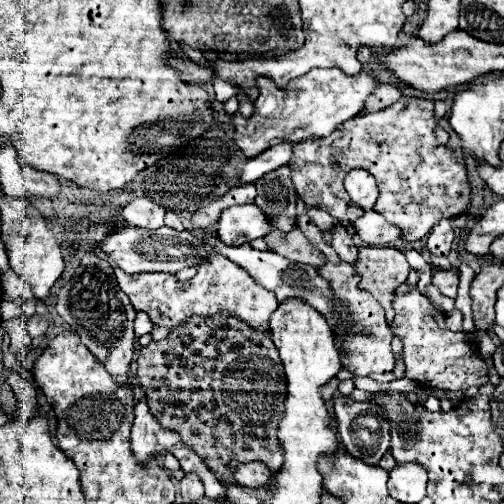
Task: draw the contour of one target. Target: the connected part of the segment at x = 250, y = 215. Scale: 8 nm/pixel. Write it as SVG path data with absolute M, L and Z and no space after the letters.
M256 204L224 208L216 224L216 234L228 246L240 246L256 238L264 238L270 230L272 224Z

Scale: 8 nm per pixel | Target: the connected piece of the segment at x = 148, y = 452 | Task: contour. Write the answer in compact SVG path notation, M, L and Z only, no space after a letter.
M144 398L136 404L134 412L136 418L130 432L130 450L140 466L144 466L152 456L160 456L168 448L180 444L180 436L176 432L164 430L150 414L148 402Z

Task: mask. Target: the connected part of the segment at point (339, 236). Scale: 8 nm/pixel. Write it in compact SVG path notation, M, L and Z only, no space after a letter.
M336 226L332 230L332 248L338 252L338 256L348 262L348 264L356 264L356 256L358 256L358 248L352 242L352 236L346 232L344 226Z

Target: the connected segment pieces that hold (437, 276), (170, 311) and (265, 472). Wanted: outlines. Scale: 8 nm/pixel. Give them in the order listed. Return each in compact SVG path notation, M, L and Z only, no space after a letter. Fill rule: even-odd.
M436 270L432 276L434 286L450 298L456 298L458 292L458 272L456 270Z
M210 252L208 260L198 266L198 274L192 280L180 282L174 274L126 274L120 268L114 268L114 278L120 284L122 292L130 298L132 306L140 312L146 312L156 326L176 328L180 322L188 320L192 314L204 314L212 316L216 312L228 312L244 322L248 322L256 332L270 334L268 330L268 318L276 310L276 296L268 292L266 288L258 286L244 268L228 260L226 256L220 256L218 252Z
M260 462L242 464L242 466L236 468L236 472L234 472L234 482L240 484L240 486L246 486L246 488L266 486L270 478L272 478L272 472L268 470L268 466L260 464Z

